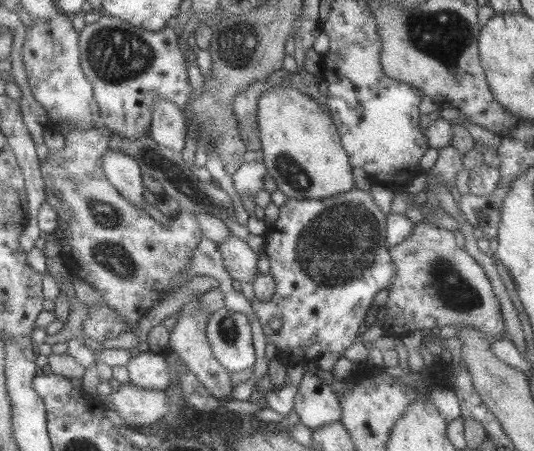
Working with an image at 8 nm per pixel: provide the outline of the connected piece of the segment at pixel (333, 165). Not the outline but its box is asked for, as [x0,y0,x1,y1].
[257,83,355,200]

